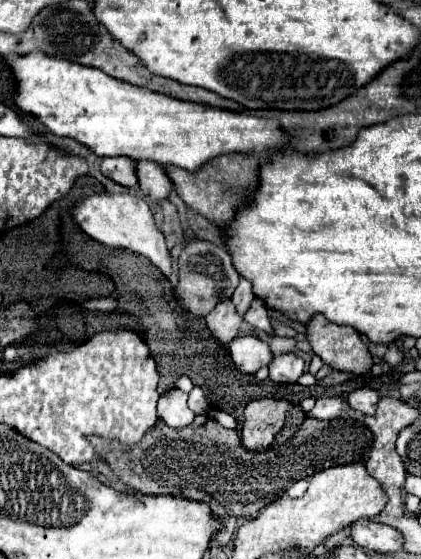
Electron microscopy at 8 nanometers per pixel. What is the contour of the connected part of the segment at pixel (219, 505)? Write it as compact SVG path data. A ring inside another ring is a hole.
M198 415L194 423L182 429L172 429L158 421L130 453L122 453L114 443L100 437L86 439L124 485L148 495L178 495L204 501L222 517L256 517L262 507L276 501L294 481L328 467L364 461L374 441L370 429L354 419L350 423L350 417L320 421L308 415L300 431L284 447L266 451L246 449L236 431L224 429L208 415Z

